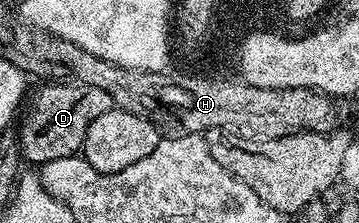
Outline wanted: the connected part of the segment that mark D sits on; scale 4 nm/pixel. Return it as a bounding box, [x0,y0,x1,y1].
[17,85,115,165]

